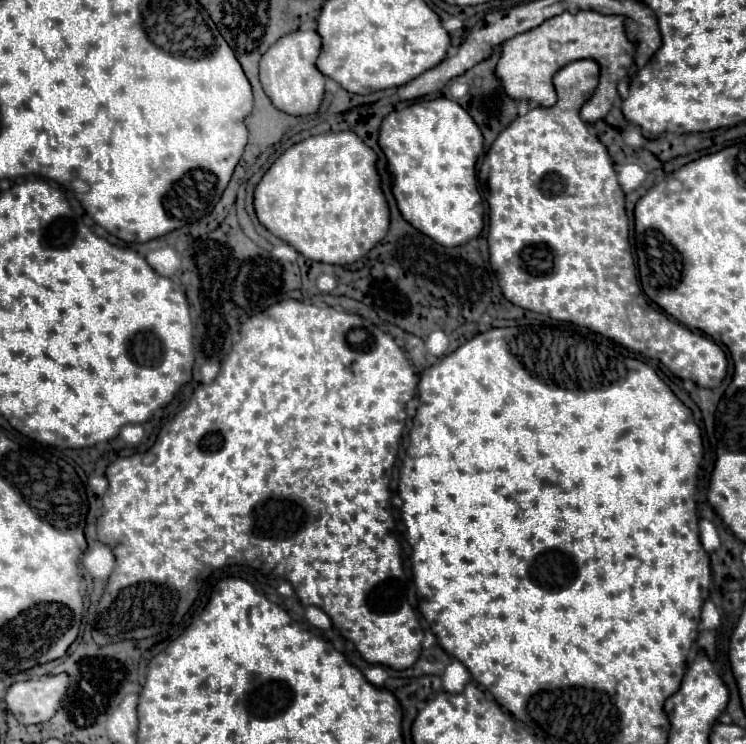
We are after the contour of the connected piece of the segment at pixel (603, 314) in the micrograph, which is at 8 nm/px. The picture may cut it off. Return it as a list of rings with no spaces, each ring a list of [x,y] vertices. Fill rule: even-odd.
[[[576,60],[568,66],[564,66],[554,76],[554,86],[556,86],[556,92],[558,92],[558,104],[552,106],[552,108],[532,108],[528,114],[516,118],[504,132],[498,134],[492,148],[484,156],[478,172],[478,182],[480,190],[483,190],[482,195],[485,200],[488,200],[488,206],[490,206],[490,232],[488,232],[490,266],[498,274],[500,288],[512,304],[516,304],[520,308],[526,308],[526,310],[532,310],[532,312],[538,312],[538,314],[546,314],[554,320],[566,320],[566,322],[590,328],[592,332],[598,332],[602,336],[622,344],[628,350],[640,352],[648,358],[658,358],[666,368],[670,368],[676,376],[680,376],[684,380],[692,380],[692,382],[696,382],[698,386],[704,386],[704,388],[716,388],[716,386],[720,386],[720,382],[724,380],[726,370],[728,370],[728,360],[726,360],[724,350],[714,340],[710,340],[708,336],[688,330],[684,324],[676,322],[674,318],[670,318],[668,314],[664,314],[658,308],[654,310],[654,306],[646,302],[648,298],[642,292],[629,242],[629,223],[626,208],[624,208],[624,192],[622,192],[622,186],[616,178],[614,162],[610,160],[610,154],[608,154],[606,146],[598,140],[598,136],[580,118],[580,108],[586,104],[586,100],[590,100],[590,96],[594,94],[596,86],[598,86],[598,74],[600,74],[600,66],[594,60]]]

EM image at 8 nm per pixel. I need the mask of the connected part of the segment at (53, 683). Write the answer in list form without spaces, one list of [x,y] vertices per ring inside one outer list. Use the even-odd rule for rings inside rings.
[[[66,672],[48,674],[26,682],[14,682],[6,694],[6,708],[22,724],[48,722],[60,708],[68,686],[70,676]]]

